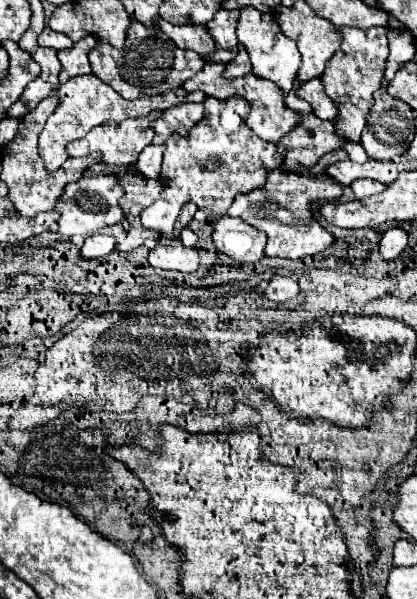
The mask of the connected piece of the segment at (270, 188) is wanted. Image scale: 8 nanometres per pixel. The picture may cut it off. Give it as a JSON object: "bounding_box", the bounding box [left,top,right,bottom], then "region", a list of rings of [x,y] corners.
{"bounding_box":[228,169,342,259],"region":[[[282,169],[268,173],[268,183],[264,187],[250,191],[248,195],[238,195],[228,209],[228,215],[244,219],[248,225],[264,231],[268,235],[266,255],[268,257],[286,257],[286,259],[302,259],[306,255],[322,253],[328,245],[332,245],[334,237],[316,221],[314,205],[320,199],[336,199],[342,195],[342,189],[332,179],[312,179],[302,175],[288,175]]]}

